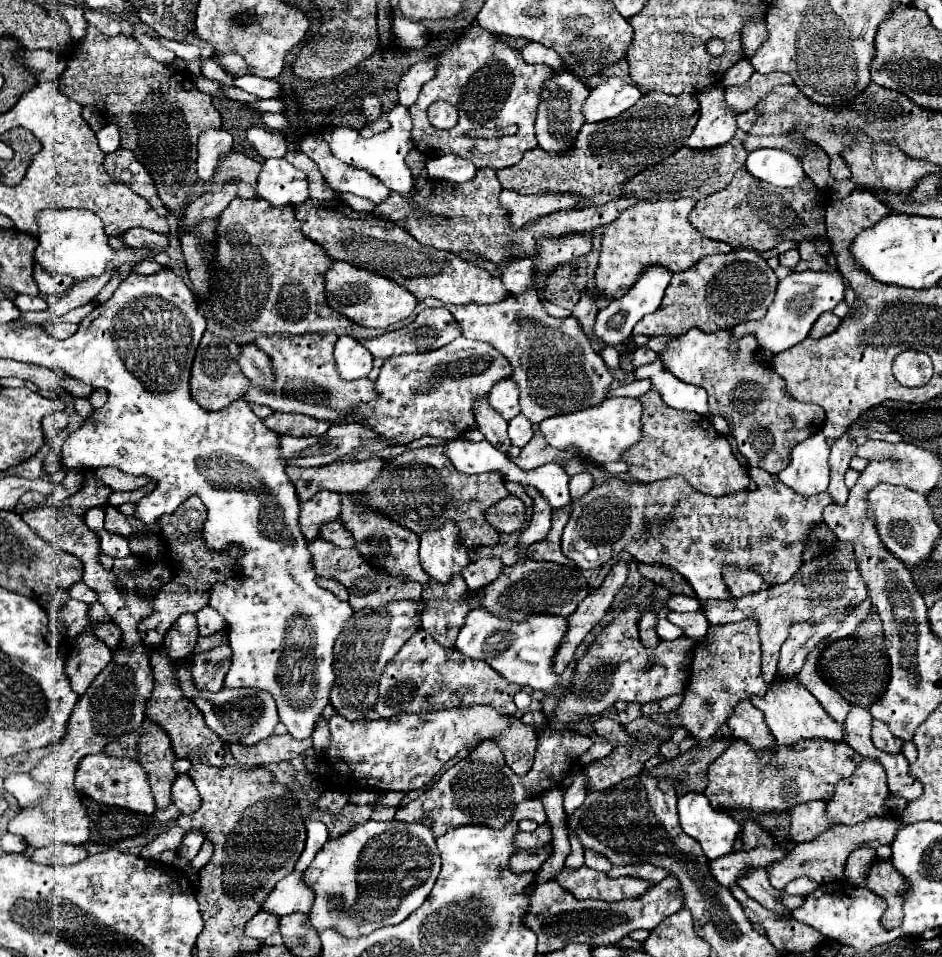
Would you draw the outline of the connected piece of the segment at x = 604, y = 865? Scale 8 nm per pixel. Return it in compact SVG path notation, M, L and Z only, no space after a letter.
M584 850L584 856L586 856L586 866L588 868L594 868L594 870L600 870L600 872L608 872L612 868L612 864L600 854L600 852L594 852L594 850Z

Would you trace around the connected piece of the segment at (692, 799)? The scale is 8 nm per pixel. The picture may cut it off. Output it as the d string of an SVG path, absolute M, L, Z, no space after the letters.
M688 792L678 798L678 814L682 830L700 842L704 854L714 860L734 850L740 826L728 814L712 810L708 798Z

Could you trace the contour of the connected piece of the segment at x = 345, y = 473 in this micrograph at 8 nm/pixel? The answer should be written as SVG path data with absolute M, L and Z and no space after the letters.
M368 458L362 462L332 462L320 468L296 468L288 466L286 474L296 486L298 498L302 502L310 500L314 492L332 490L332 492L360 492L376 480L378 472L384 470L386 460Z

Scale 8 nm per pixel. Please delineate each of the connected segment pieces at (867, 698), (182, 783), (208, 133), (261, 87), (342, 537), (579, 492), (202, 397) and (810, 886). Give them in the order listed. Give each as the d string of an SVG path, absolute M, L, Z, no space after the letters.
M870 616L866 624L862 624L852 636L848 636L848 640L836 640L828 644L828 648L824 648L820 656L820 674L850 704L866 708L872 704L872 700L878 700L890 678L890 662L884 648L884 630L880 618Z
M180 774L172 786L172 802L180 810L180 814L192 814L196 806L200 806L200 794L192 784L188 774Z
M224 126L204 130L198 140L198 156L200 156L196 161L198 181L212 181L218 158L230 150L232 150L230 130L226 130Z
M240 76L234 80L234 86L252 92L260 98L276 98L280 96L280 84L276 80L260 78L260 76Z
M336 518L334 522L322 526L320 536L322 536L324 540L332 542L332 544L338 546L338 548L352 548L352 544L356 542L356 540L352 540L352 536L348 536L348 530L342 526L342 520L340 520L340 518Z
M587 472L572 476L570 479L570 495L572 500L578 502L580 496L584 496L592 488L593 483L593 477Z
M204 332L202 342L198 346L194 366L192 366L192 378L190 378L190 390L194 400L204 404L208 410L218 410L234 400L242 398L244 392L250 388L250 380L240 372L240 366L236 364L236 356L240 356L240 344L236 344L232 338L216 336L212 332Z
M796 878L796 880L792 880L792 882L788 882L786 884L786 888L784 888L784 892L786 894L798 894L798 896L808 896L810 892L814 892L816 888L818 888L820 884L816 884L816 880L812 880L812 878Z

